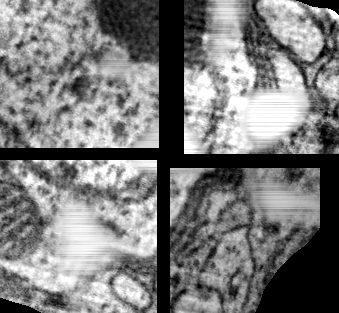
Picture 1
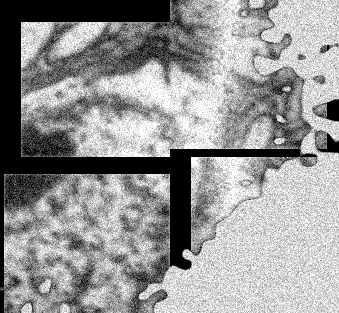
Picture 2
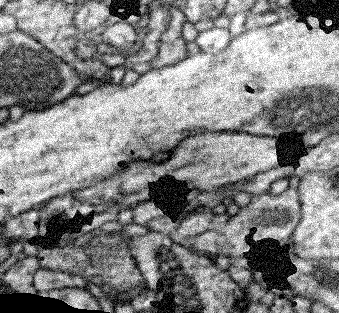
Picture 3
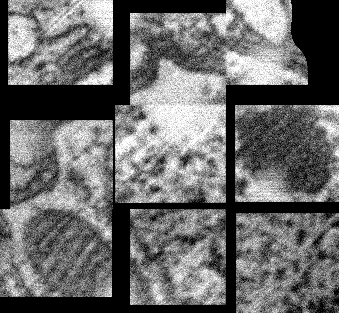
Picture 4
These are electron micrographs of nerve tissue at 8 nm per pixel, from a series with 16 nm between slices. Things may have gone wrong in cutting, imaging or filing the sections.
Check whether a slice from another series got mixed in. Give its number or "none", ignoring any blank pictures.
3

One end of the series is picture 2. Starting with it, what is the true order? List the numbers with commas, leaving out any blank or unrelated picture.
2, 4, 1

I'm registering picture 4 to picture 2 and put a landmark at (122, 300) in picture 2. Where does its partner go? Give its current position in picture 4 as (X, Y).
(181, 280)

